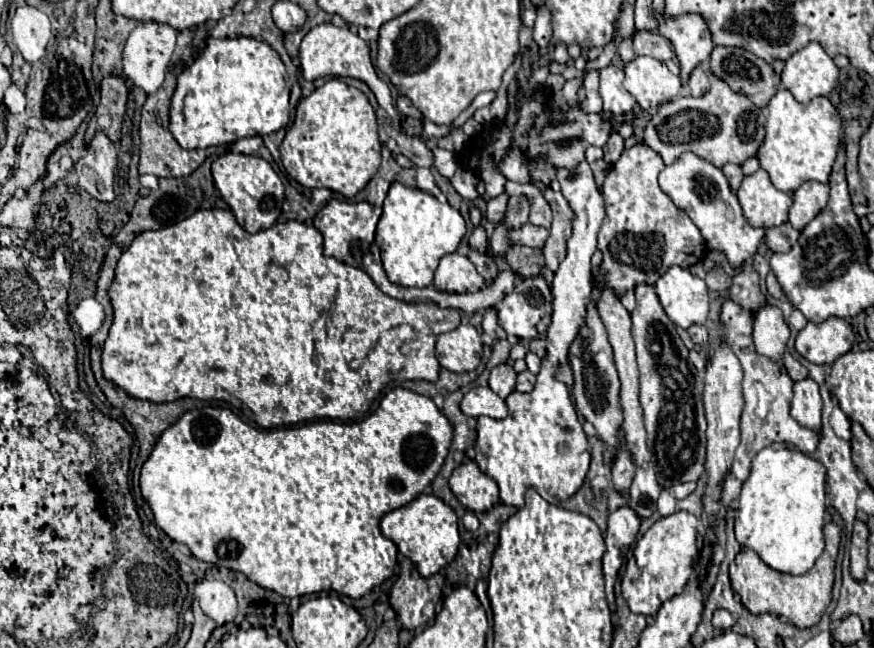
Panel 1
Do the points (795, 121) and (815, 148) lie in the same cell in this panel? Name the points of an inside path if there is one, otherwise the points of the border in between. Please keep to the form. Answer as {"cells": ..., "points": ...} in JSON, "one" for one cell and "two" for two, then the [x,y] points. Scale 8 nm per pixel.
{"cells":"one","points":[[807,133]]}

